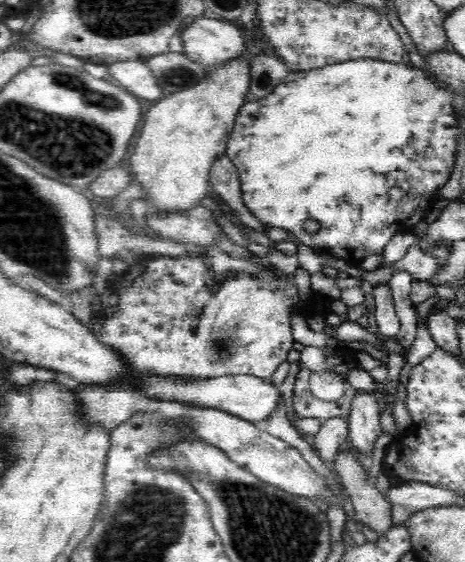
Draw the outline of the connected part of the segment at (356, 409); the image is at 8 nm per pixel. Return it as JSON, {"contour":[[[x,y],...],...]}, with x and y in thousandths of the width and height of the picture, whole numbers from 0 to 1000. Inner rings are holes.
{"contour":[[[776,694],[763,696],[763,706],[755,714],[755,731],[751,731],[751,776],[746,786],[755,799],[766,804],[800,806],[802,792],[822,772],[815,753],[822,728],[811,715],[809,701],[794,701]]]}

